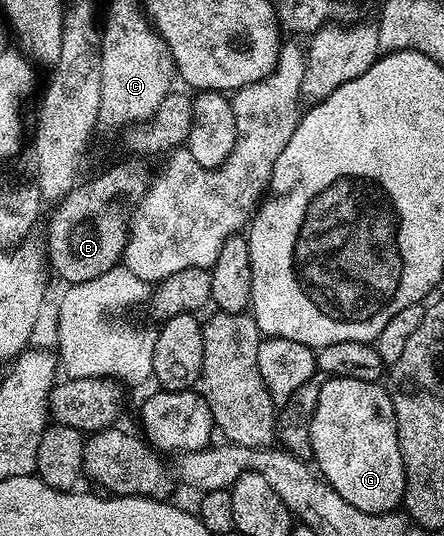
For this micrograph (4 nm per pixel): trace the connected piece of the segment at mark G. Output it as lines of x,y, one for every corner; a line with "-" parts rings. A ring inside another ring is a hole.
354,377
325,379
310,422
310,442
319,475
350,506
370,514
394,512
401,507
404,463
396,437
392,397
379,383

